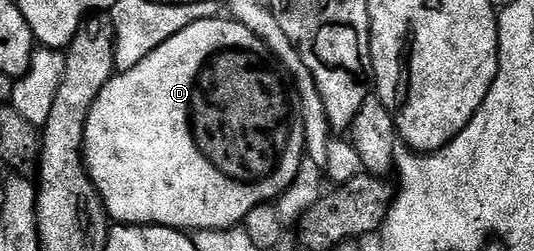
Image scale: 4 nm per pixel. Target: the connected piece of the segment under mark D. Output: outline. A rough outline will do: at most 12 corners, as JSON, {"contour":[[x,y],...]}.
{"contour":[[201,20],[88,125],[118,222],[232,228],[306,156],[266,43]]}

